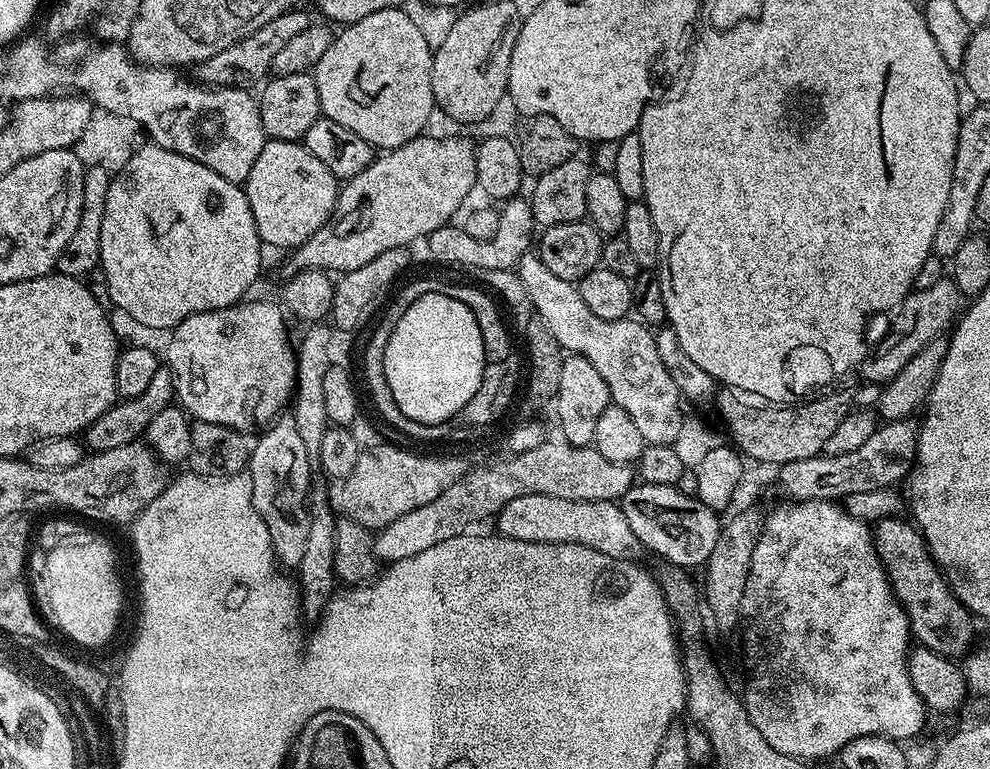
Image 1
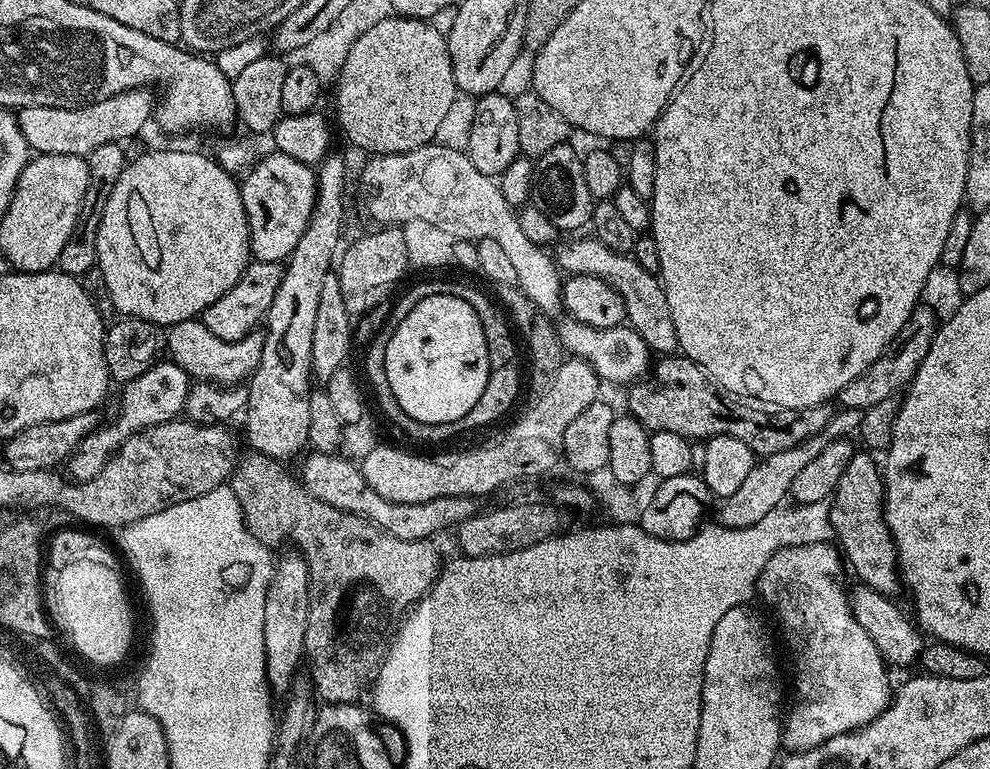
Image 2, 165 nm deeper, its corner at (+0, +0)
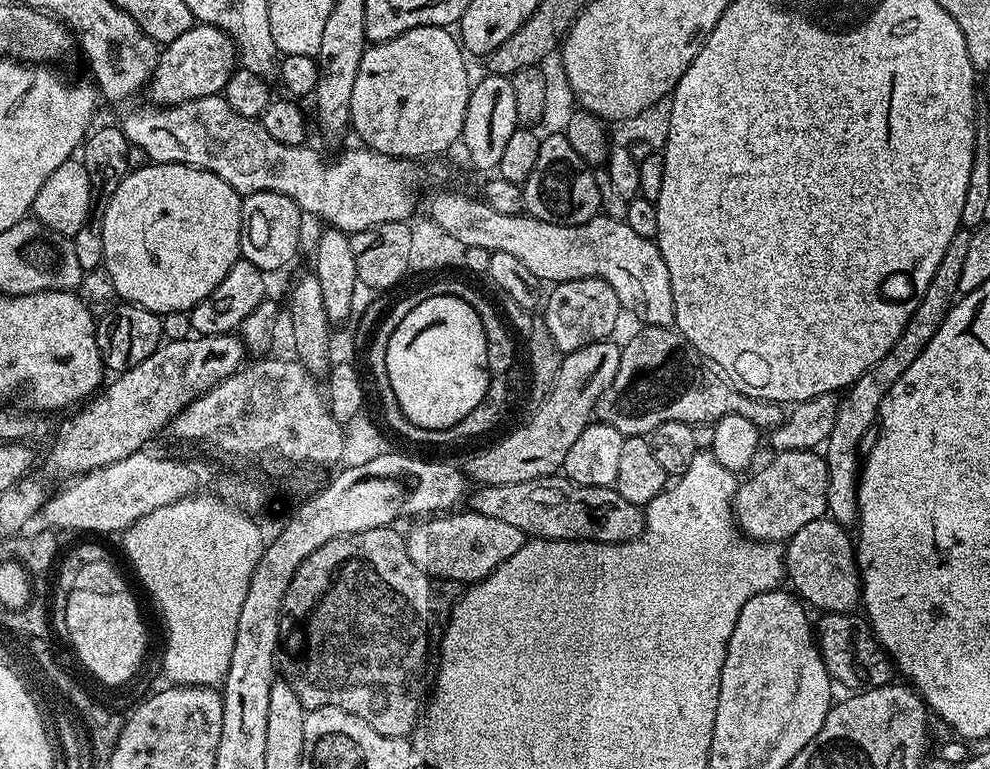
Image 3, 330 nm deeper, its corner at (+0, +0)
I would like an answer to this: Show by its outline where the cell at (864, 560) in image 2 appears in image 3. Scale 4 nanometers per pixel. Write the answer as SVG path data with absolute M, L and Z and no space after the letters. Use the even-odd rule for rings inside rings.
M961 230L950 238L950 246L946 246L946 254L942 254L942 262L938 262L938 270L934 270L934 278L930 278L930 286L926 286L926 294L922 294L922 302L918 302L918 310L910 314L910 322L906 322L906 330L890 346L890 350L877 364L870 366L866 374L862 374L853 384L849 384L846 391L839 397L838 414L834 418L834 430L830 430L828 439L822 448L822 455L828 467L828 510L827 515L845 526L855 525L858 520L858 498L856 488L860 485L861 461L856 461L860 452L860 439L868 428L877 423L882 398L898 382L906 370L914 363L914 358L926 350L930 338L938 334L938 326L952 309L954 297L959 293L959 279L962 264L969 253L972 233Z

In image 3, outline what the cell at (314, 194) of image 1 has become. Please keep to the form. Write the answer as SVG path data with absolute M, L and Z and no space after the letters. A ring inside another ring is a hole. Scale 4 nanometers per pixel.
M255 192L241 199L240 209L242 210L241 257L254 262L254 266L258 266L264 274L286 267L300 248L300 219L302 219L300 207L290 198L286 198L286 194Z

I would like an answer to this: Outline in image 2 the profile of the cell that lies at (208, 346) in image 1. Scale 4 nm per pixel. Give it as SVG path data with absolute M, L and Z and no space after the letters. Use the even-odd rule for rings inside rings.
M203 319L183 320L167 329L167 355L171 363L186 373L196 382L211 382L221 386L231 386L247 381L260 365L264 337L260 334L249 334L229 344L222 338L214 338L210 330L206 330Z

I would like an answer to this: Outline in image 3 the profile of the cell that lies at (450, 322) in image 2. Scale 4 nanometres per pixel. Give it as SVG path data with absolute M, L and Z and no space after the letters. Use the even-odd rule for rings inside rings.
M456 296L434 297L419 303L390 337L390 346L386 349L386 374L402 414L419 427L441 431L466 418L486 394L489 381L486 330L482 330L482 318L478 318L474 306Z

